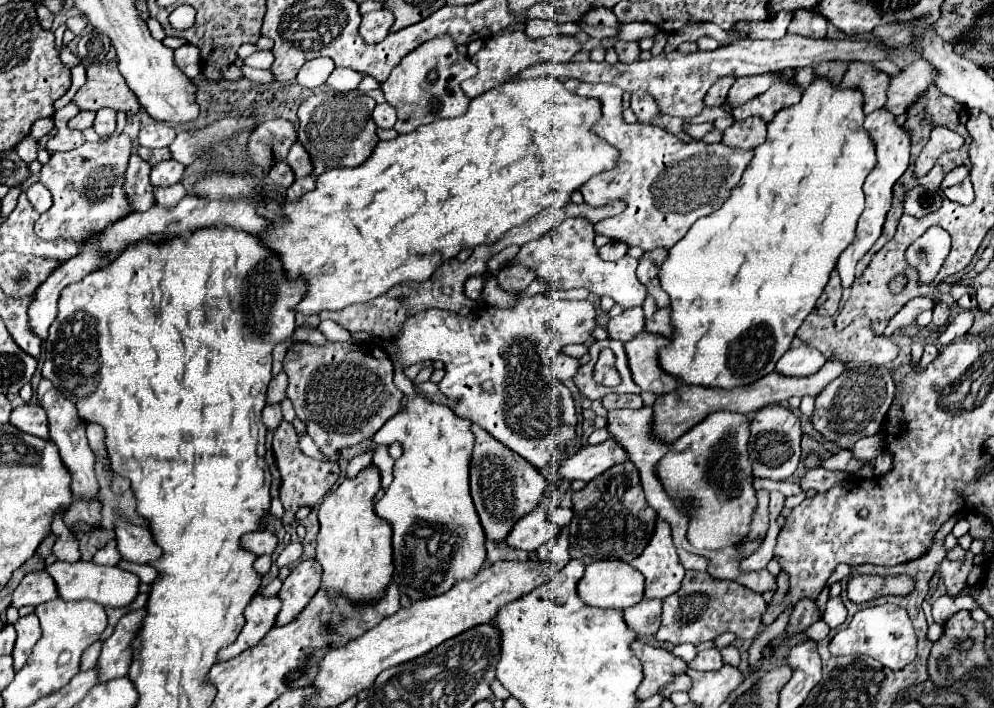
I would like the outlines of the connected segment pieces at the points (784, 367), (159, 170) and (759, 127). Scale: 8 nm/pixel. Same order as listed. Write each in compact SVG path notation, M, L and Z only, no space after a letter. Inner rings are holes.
M793 347L789 349L779 361L777 361L777 371L787 377L807 377L813 375L823 367L827 359L815 349L815 347Z
M169 159L169 161L159 161L153 169L151 169L151 183L157 187L157 185L173 185L177 181L181 181L181 175L183 175L183 165L181 163L175 163L175 159Z
M749 117L743 121L735 121L725 133L723 133L723 145L727 147L735 147L735 149L743 149L743 151L751 151L755 149L759 143L765 141L765 123L759 117Z

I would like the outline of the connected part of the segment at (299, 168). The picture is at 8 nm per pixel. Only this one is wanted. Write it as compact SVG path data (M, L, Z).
M295 143L289 151L289 157L287 157L287 163L291 165L295 177L305 177L313 171L313 165L309 161L309 155L307 151L301 147L301 143Z

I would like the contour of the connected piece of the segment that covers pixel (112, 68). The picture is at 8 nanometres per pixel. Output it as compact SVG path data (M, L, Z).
M101 63L87 67L87 83L75 93L73 103L79 109L97 111L99 107L111 107L115 111L135 113L139 101L127 87L117 63Z

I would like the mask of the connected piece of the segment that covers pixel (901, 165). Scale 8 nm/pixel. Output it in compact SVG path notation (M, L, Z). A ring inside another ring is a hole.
M881 107L879 111L873 111L871 115L867 115L865 119L865 129L869 131L871 139L875 141L875 151L877 151L877 165L875 169L867 175L867 181L863 185L865 191L865 211L859 217L859 225L857 225L857 237L855 241L839 255L837 261L837 271L841 275L841 283L843 287L851 287L853 279L855 279L855 265L859 259L863 259L863 255L873 247L873 243L879 239L883 223L885 223L885 215L891 209L891 199L893 199L893 185L897 183L897 179L907 171L909 167L909 147L911 147L911 139L909 139L909 131L903 125L897 125L895 121L897 117L891 115L885 107Z

